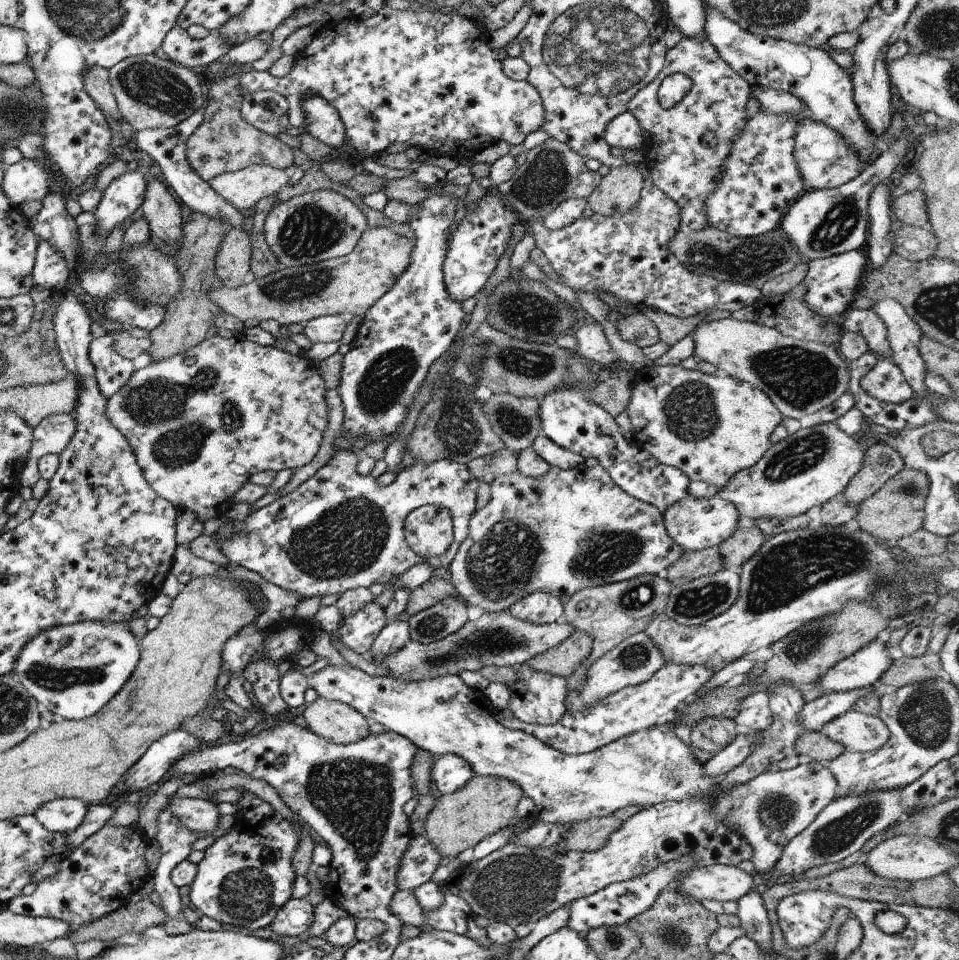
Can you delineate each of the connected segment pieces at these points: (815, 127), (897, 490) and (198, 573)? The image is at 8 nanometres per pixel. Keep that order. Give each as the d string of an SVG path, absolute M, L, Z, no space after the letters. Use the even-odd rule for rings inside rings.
M806 115L796 127L793 160L797 164L797 172L803 178L803 186L809 191L830 189L845 184L859 176L864 169L859 156L845 144L845 140L835 130L821 122L815 122Z
M903 467L890 476L869 498L854 508L855 519L860 529L880 542L894 544L922 528L923 504L927 496L927 477L924 471Z
M189 544L176 546L173 552L173 560L169 569L169 574L187 574L190 579L203 578L204 576L216 576L217 578L229 578L225 568L196 557L189 551Z

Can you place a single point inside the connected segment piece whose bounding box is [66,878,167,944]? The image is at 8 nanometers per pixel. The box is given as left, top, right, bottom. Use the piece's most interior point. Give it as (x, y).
(137, 914)

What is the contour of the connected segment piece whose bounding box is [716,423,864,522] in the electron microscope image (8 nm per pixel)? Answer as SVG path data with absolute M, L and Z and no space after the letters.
M833 423L816 424L807 428L799 427L793 434L771 443L768 450L753 466L733 474L730 482L719 489L716 495L717 498L733 504L733 508L737 510L738 521L745 517L753 520L753 522L761 517L775 518L775 520L796 517L807 512L816 504L822 505L829 498L833 498L835 494L841 493L849 480L857 474L859 468L863 467L863 455L863 448L857 444L857 439L843 434Z

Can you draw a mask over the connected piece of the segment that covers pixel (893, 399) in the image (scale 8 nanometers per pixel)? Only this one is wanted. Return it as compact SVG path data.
M885 356L875 360L873 368L859 380L859 386L879 402L903 404L911 397L911 387L901 371Z

